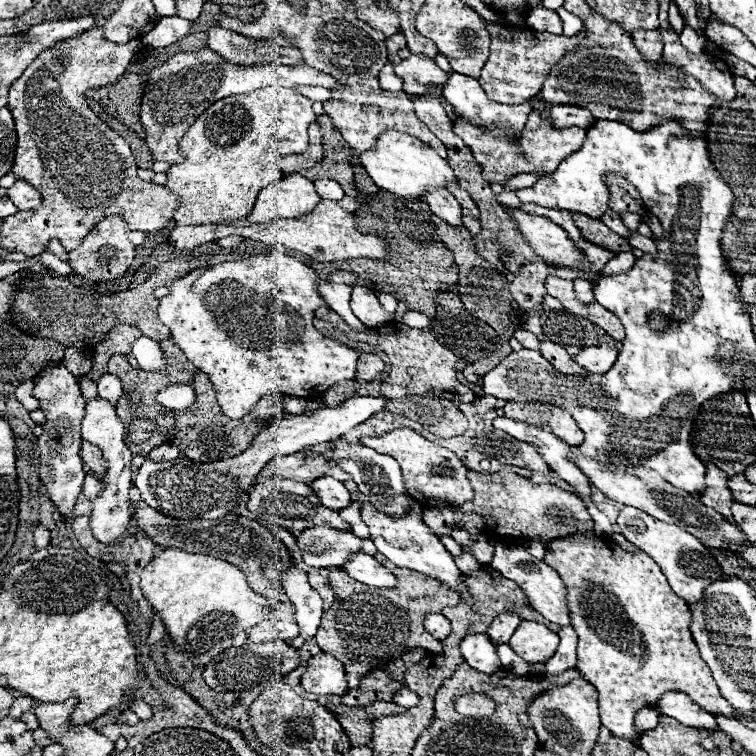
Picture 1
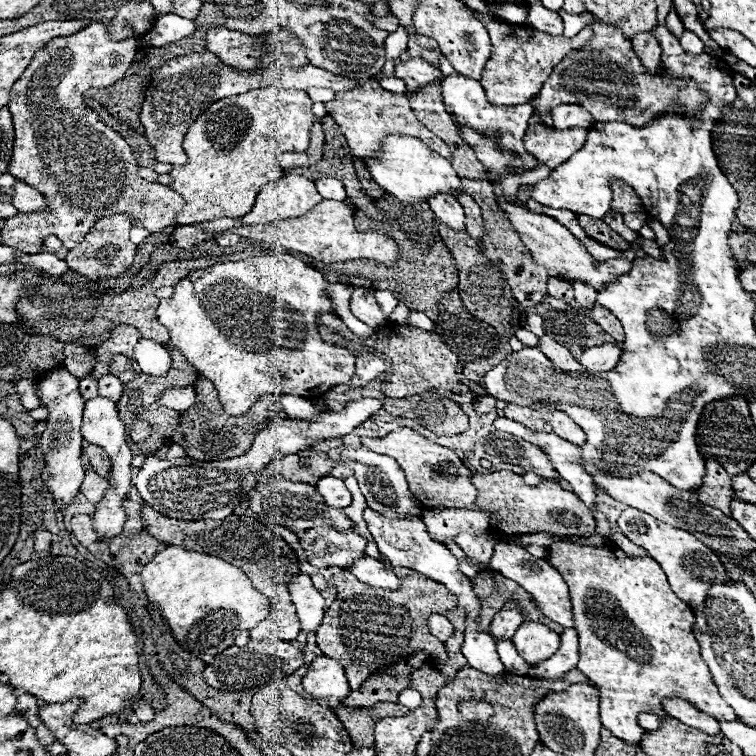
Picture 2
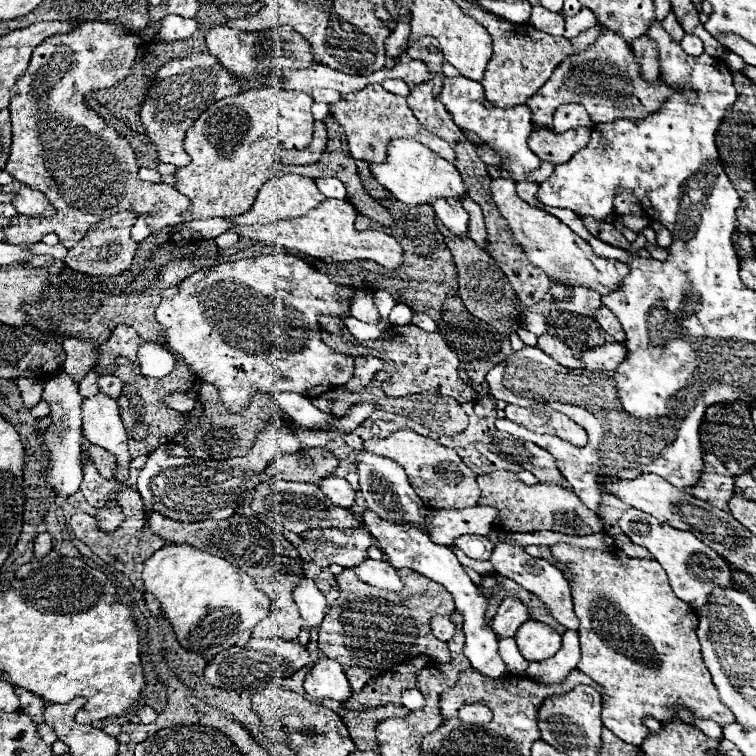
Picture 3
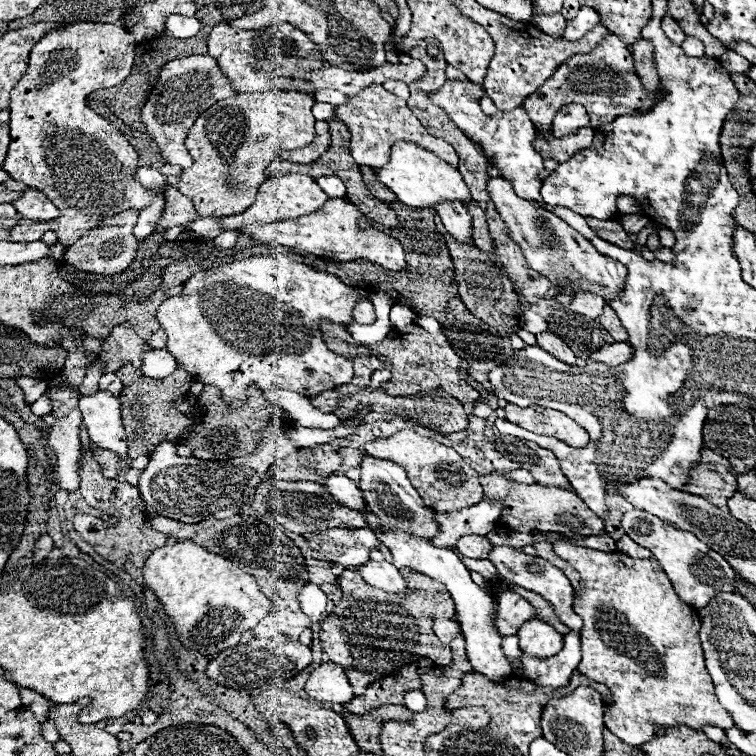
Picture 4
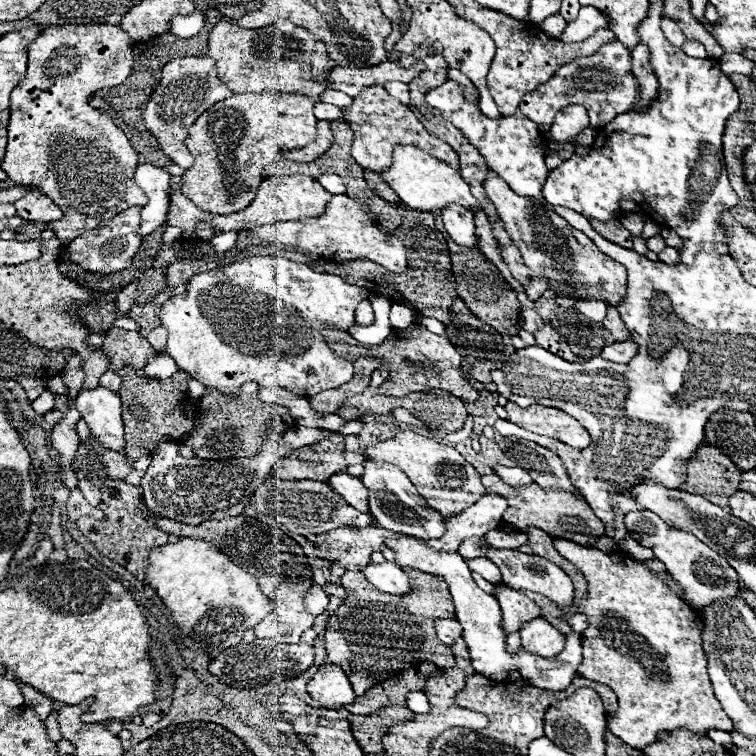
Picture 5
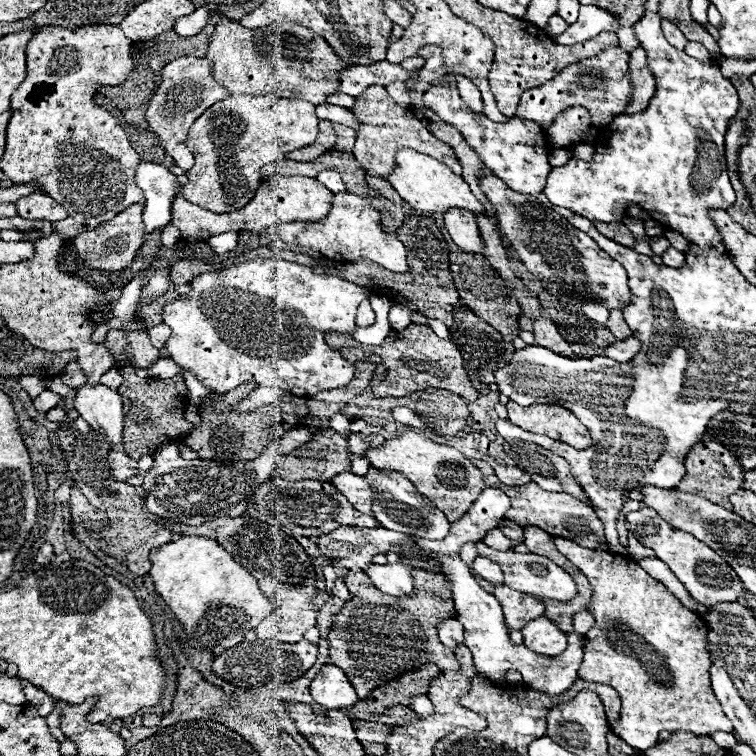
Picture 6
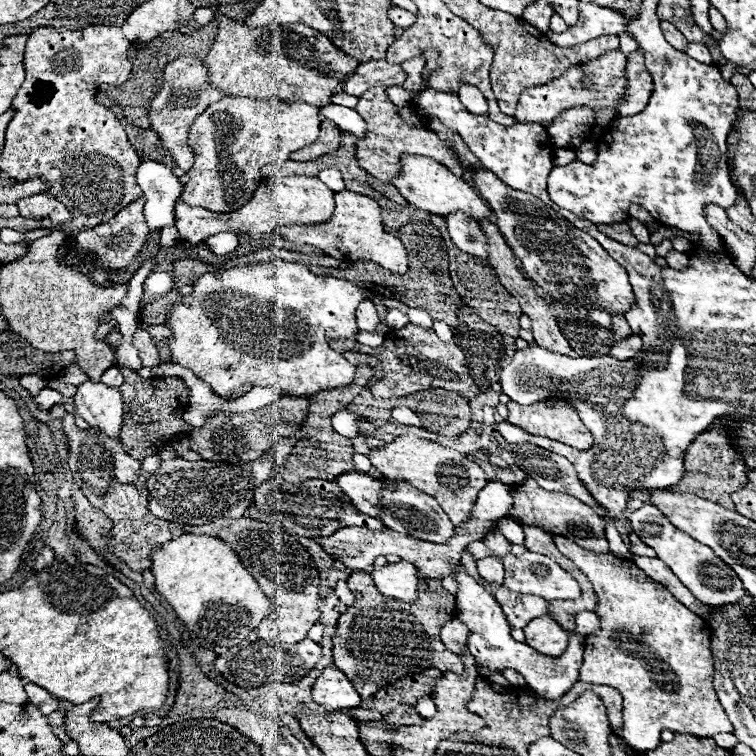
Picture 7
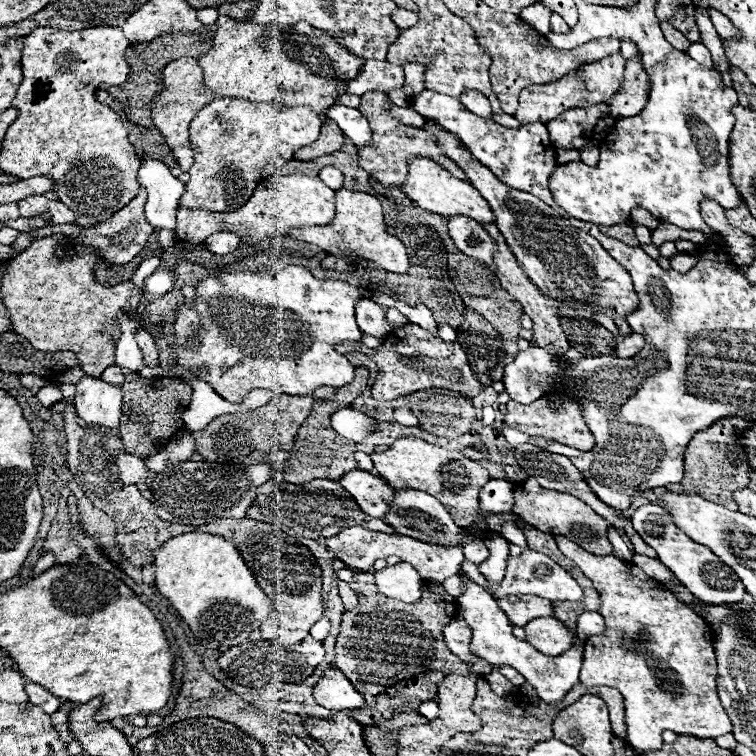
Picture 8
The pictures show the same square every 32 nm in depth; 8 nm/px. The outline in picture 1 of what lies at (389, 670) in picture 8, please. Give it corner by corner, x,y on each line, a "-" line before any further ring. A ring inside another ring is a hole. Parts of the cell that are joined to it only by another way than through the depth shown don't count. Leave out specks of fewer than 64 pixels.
380,552
374,556
396,576
398,586
386,590
360,582
334,582
334,572
330,572
330,590
334,592
334,602
322,614
316,634
320,650
332,654
344,664
350,688
356,688
366,672
374,670
376,666
384,666
390,658
398,658
416,646
426,648
428,652
442,652
440,640
432,638
424,630
424,616
430,612
440,612
444,606
456,606
460,602
460,596
448,588
448,584
432,576
424,576
416,570
398,568

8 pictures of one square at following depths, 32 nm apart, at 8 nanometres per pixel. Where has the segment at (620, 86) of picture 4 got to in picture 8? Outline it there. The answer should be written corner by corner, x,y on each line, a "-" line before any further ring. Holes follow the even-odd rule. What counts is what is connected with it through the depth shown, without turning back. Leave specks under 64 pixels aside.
610,54
602,60
596,60
592,64
586,64
582,68
576,68
572,72
568,72
566,76
562,76
560,80
548,82
548,84
536,84
536,86
528,86
520,92
520,104
516,110
516,120
524,122
542,122
548,124
548,120
554,120
560,112
568,110
568,108
580,108
580,106
598,106
598,104
610,104
612,96
616,96
616,92
622,86
624,80
624,56
618,54

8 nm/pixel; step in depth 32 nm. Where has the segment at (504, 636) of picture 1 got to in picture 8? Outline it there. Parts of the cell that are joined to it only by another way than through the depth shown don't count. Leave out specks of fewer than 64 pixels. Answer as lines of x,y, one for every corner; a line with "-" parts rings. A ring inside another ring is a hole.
512,594
498,600
500,608
506,612
512,626
524,626
532,618
552,616
552,606
548,600
530,594

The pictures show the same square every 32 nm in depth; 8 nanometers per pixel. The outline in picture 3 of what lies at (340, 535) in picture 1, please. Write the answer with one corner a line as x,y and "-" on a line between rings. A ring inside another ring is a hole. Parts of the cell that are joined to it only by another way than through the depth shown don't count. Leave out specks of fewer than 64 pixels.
316,528
302,534
308,556
318,566
338,564
342,568
352,568
360,564
366,556
374,538
370,532
356,528

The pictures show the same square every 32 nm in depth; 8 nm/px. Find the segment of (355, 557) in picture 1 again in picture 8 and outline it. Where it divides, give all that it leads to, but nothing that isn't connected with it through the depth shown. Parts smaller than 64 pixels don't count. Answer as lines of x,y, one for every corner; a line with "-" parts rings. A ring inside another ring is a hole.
398,562
394,566
386,566
382,570
374,570
372,574
376,578
378,590
384,596
402,600
406,604
414,604
414,602
420,600
422,578
418,576
418,572
410,564

